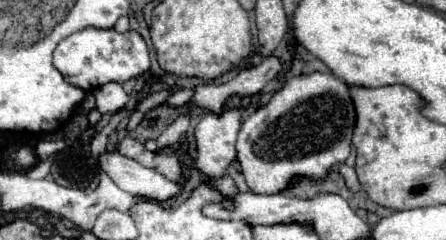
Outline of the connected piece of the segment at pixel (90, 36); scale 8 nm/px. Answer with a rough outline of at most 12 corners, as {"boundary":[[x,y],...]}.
{"boundary":[[86,27],[52,55],[84,91],[150,71],[138,31]]}

